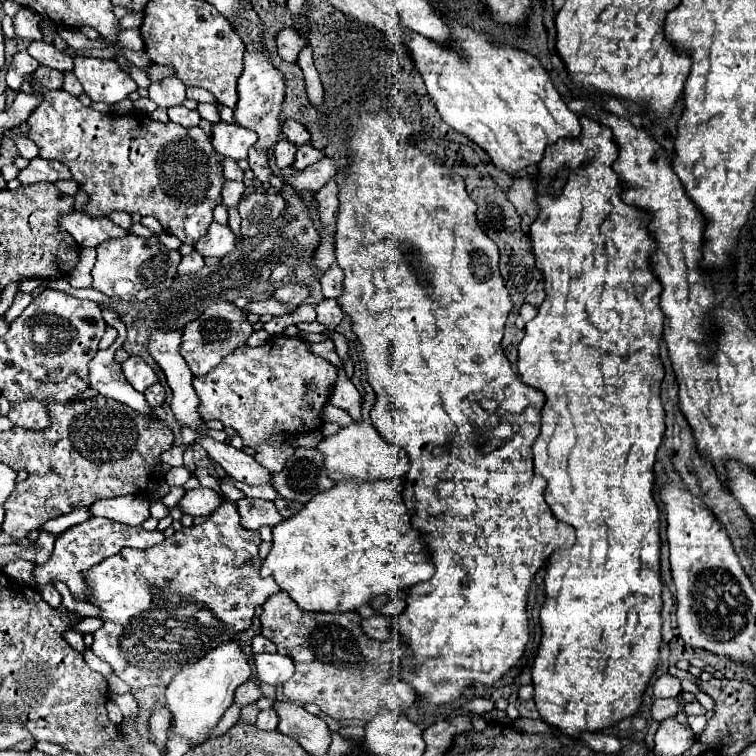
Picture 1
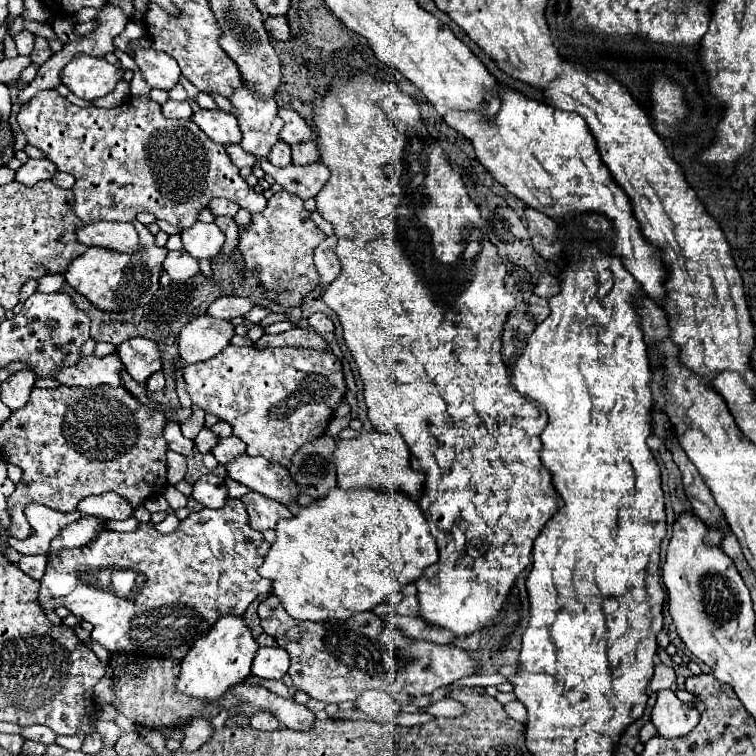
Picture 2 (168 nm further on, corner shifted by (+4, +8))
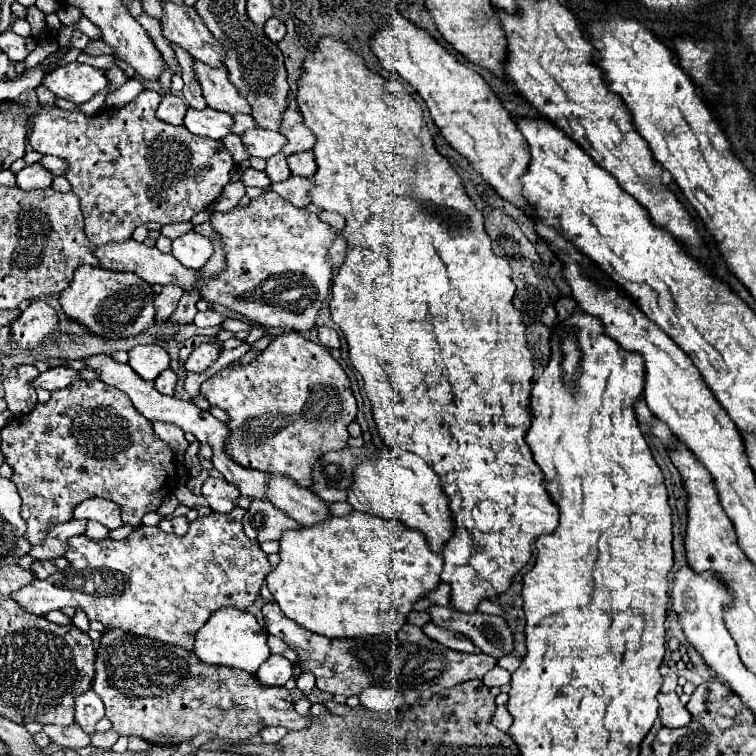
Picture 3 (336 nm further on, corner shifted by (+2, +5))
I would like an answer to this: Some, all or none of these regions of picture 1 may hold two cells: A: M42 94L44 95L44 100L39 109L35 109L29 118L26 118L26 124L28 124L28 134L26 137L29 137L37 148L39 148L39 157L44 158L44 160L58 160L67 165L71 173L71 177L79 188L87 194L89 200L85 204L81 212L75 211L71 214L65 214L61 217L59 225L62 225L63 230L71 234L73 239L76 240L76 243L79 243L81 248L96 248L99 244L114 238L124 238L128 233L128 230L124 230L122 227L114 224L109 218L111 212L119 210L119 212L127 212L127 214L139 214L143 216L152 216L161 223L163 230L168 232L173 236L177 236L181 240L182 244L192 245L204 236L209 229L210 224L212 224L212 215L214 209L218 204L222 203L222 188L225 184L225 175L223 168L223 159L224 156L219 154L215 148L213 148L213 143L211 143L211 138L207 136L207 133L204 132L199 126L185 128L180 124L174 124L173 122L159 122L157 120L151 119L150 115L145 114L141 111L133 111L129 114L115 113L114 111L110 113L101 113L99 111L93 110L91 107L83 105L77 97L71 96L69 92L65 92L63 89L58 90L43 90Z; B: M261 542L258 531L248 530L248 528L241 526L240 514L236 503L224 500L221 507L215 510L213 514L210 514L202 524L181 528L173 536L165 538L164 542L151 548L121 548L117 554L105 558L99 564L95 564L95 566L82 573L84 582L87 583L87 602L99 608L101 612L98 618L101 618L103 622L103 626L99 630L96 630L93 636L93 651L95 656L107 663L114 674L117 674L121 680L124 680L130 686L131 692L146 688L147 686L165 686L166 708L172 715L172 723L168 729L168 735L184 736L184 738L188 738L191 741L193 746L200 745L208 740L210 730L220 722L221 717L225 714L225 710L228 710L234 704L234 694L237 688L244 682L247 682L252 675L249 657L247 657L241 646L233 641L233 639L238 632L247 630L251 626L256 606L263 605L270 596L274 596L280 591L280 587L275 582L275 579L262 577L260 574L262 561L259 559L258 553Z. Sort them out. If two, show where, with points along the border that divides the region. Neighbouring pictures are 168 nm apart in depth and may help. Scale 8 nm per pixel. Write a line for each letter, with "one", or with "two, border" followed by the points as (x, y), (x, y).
A: two, border (82, 212), (91, 217), (106, 217)
B: two, border (232, 640), (223, 641), (194, 662), (187, 664), (166, 687)

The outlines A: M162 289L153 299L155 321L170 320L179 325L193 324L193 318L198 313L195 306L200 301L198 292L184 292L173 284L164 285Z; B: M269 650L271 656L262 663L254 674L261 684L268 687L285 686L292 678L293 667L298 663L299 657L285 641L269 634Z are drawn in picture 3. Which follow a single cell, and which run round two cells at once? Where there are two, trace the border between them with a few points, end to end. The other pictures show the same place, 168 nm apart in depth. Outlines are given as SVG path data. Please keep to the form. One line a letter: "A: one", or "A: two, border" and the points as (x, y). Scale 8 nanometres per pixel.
A: two, border (183, 291), (170, 314), (170, 319)
B: two, border (272, 654), (281, 654), (294, 665)

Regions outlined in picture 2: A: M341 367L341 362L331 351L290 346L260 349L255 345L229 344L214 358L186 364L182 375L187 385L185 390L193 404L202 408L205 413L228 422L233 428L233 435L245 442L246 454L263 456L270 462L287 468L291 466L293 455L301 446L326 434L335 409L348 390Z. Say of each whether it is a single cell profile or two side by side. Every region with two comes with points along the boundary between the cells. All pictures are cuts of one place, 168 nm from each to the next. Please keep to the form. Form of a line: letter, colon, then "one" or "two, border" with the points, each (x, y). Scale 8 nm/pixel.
A: one

